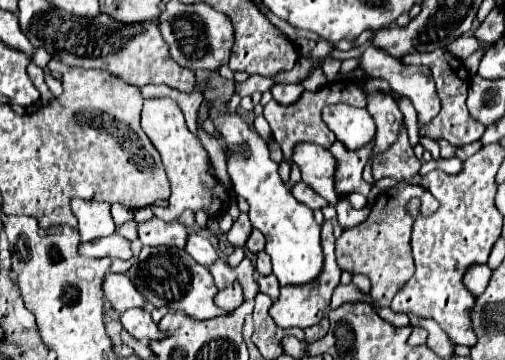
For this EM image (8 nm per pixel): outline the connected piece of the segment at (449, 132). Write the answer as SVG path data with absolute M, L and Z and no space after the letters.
M440 48L440 50L434 50L434 52L428 52L428 54L408 54L402 58L406 64L426 64L426 66L432 66L432 78L436 82L436 92L442 100L442 110L440 114L428 122L426 126L420 126L420 136L426 136L426 138L432 138L432 140L448 140L452 146L464 146L464 144L470 144L474 140L480 140L482 134L484 134L484 124L482 122L476 122L470 114L468 114L468 108L466 108L466 92L468 92L468 82L470 82L470 74L468 70L464 70L464 64L450 56L450 52L446 48Z

